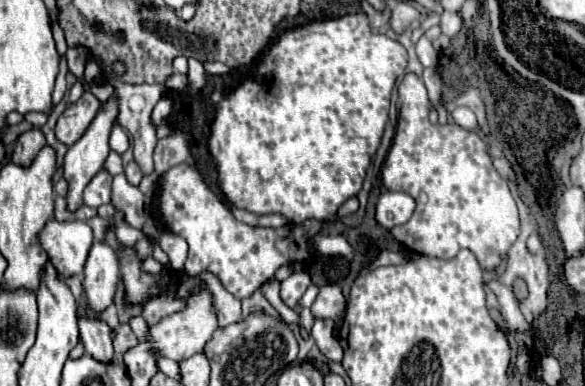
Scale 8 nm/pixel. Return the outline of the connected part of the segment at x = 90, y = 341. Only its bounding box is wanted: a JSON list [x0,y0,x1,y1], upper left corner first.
[78,319,114,363]

